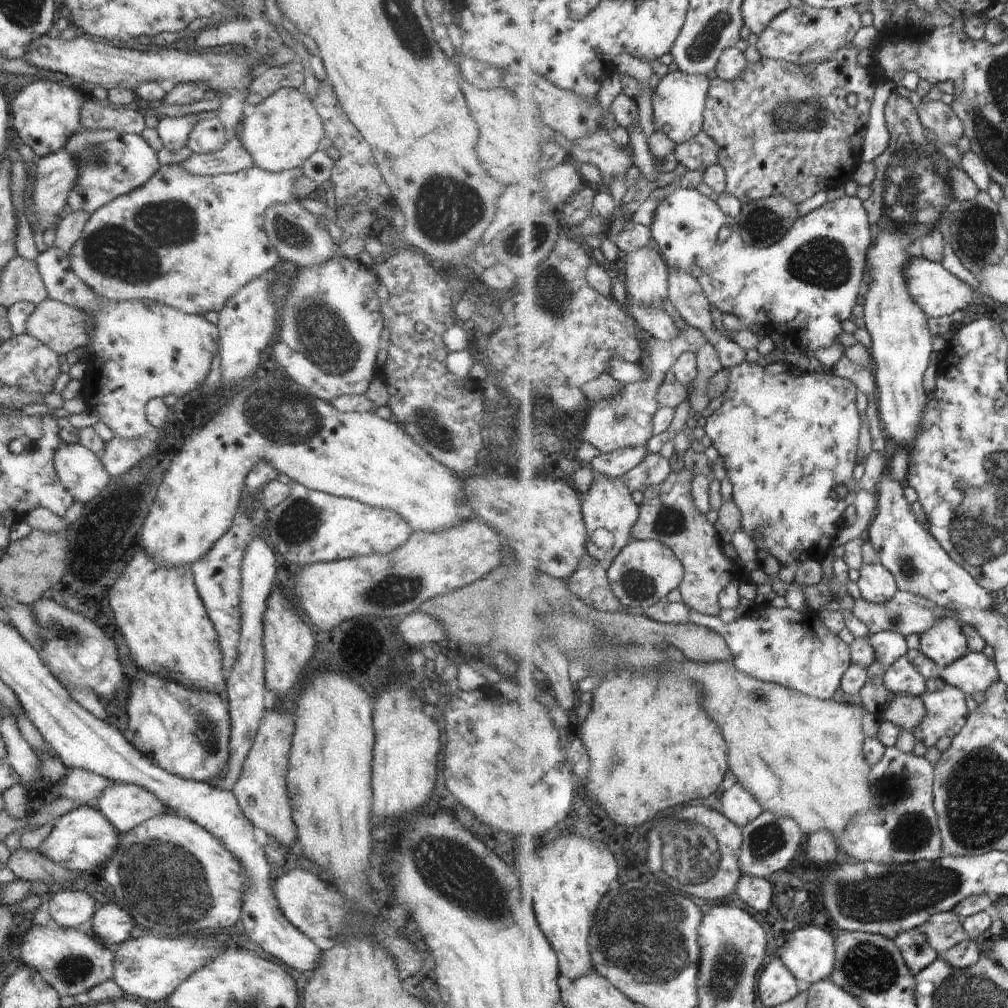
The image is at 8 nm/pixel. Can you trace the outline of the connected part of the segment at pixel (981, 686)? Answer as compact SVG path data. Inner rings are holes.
M971 651L968 657L942 669L941 677L949 685L973 695L987 692L1001 680L1001 673L994 657L990 658L986 652Z

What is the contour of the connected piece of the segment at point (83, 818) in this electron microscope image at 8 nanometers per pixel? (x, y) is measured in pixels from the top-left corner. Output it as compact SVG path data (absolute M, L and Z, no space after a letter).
M81 806L53 821L50 834L37 850L54 864L75 872L98 872L118 848L119 833L98 809Z

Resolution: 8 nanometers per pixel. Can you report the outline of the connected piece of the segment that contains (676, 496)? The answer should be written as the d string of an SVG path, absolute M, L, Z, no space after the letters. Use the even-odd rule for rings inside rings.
M683 468L680 472L672 473L660 486L648 488L644 493L640 520L632 538L659 540L675 549L687 572L680 588L685 603L693 610L718 616L723 610L720 606L720 594L730 586L733 578L741 579L742 574L732 573L736 562L724 552L725 542L722 541L716 524L712 524L708 514L704 514L696 506L695 493L692 492L696 477L692 470Z

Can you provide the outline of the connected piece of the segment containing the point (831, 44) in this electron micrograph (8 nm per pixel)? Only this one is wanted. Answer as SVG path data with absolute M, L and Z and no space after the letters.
M804 3L800 7L790 7L775 18L772 24L759 34L756 46L764 59L786 60L806 66L812 62L828 62L840 48L854 42L863 27L863 14L854 6L821 9Z

